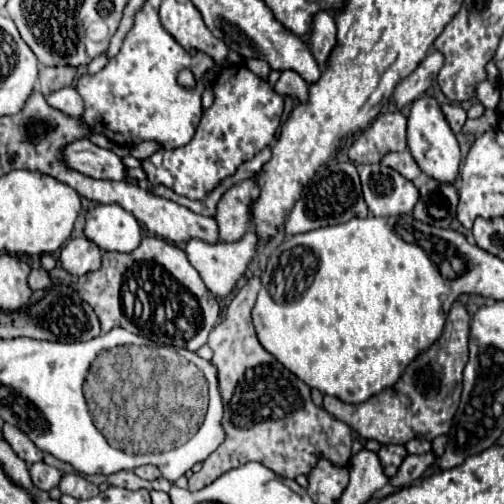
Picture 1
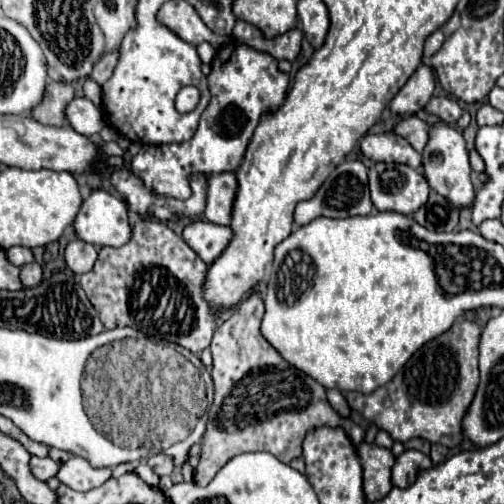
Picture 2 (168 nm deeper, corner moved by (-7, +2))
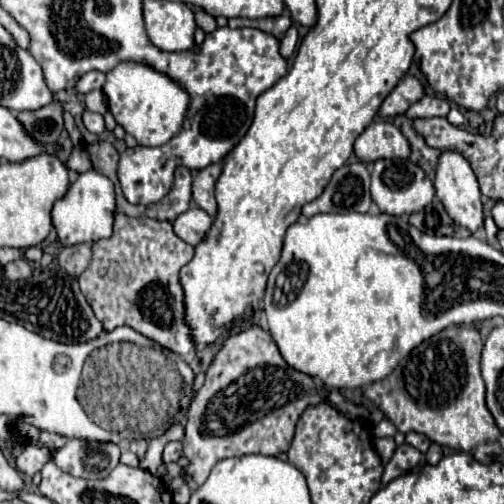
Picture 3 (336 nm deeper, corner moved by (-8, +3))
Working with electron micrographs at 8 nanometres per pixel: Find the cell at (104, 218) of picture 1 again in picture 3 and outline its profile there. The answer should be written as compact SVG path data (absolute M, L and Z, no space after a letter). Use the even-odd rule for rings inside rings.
M88 170L84 174L78 174L78 180L70 184L68 192L60 200L56 200L56 204L52 206L50 218L60 244L74 246L82 242L96 242L100 238L110 238L114 210L116 210L116 200L114 200L112 182L106 176L100 176L98 172Z

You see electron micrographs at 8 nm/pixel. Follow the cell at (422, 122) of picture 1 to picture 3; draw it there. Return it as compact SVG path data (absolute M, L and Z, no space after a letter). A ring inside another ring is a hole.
M442 152L440 160L438 160L438 168L436 168L436 178L434 178L434 188L436 188L436 196L440 198L440 202L444 204L448 216L452 216L452 220L462 226L468 228L472 234L484 224L484 212L482 212L482 200L480 200L480 190L478 190L478 180L468 164L468 160L464 160L458 152Z

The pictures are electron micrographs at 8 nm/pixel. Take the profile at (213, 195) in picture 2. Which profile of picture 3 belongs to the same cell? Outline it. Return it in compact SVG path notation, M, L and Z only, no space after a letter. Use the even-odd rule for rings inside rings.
M210 164L202 170L198 170L198 174L194 172L194 176L192 176L192 200L198 208L206 210L210 216L216 216L214 184L216 184L216 178L220 176L220 172L222 172L220 164Z

